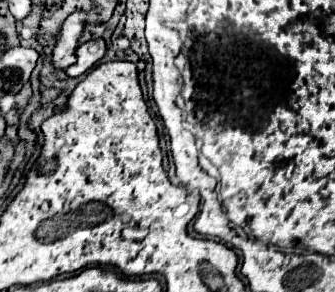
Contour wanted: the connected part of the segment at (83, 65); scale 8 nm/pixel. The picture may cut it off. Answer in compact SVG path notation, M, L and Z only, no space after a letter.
M95 39L95 41L83 43L77 49L77 63L67 67L67 75L69 77L79 77L79 75L87 73L89 69L93 69L97 65L97 61L101 61L105 51L107 51L107 45L105 45L103 39Z

